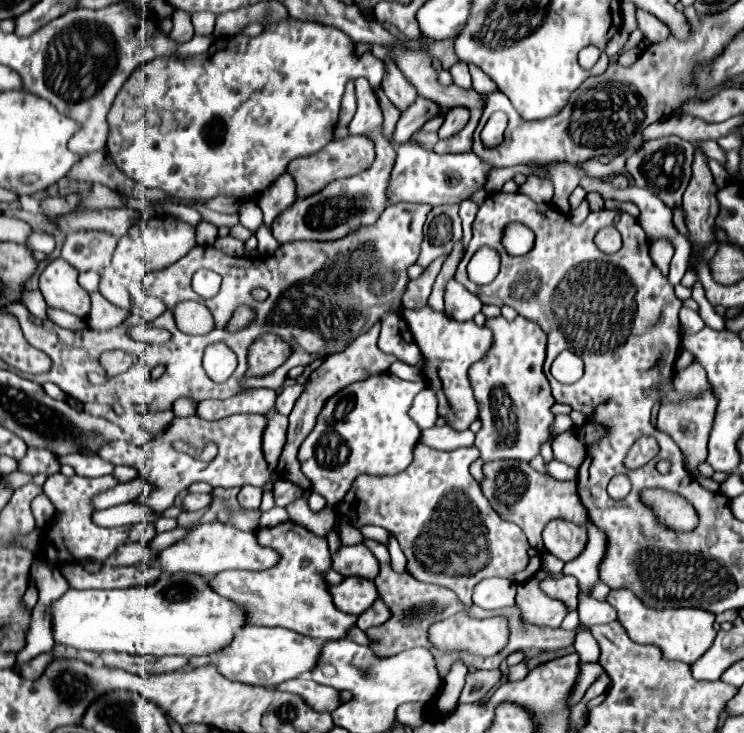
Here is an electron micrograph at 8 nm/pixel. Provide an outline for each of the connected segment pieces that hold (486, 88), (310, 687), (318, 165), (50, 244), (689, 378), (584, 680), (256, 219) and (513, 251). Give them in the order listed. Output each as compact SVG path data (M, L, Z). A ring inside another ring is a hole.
M470 65L470 75L474 79L474 89L480 93L492 93L496 91L496 83L492 83L492 79L488 79L488 75L484 75L484 71L480 71L476 65Z
M304 677L284 681L284 683L276 685L274 689L290 691L290 693L300 695L316 711L334 711L336 705L340 705L340 697L332 687L318 685L318 683L314 683L310 679L304 679Z
M360 135L342 137L342 139L330 141L322 151L318 151L316 155L310 155L310 159L295 159L290 162L287 172L290 171L290 175L296 183L296 199L306 199L308 195L316 195L318 191L322 191L334 179L356 175L356 173L368 169L372 165L372 159L374 159L372 141L368 141Z
M32 233L30 241L28 241L28 247L36 249L36 251L42 251L42 253L48 255L54 249L54 237L46 235L46 233Z
M692 363L688 369L678 371L674 375L674 387L682 395L682 399L680 399L680 403L666 403L660 407L656 427L660 427L660 431L664 431L664 433L672 435L672 439L676 439L682 453L688 455L690 467L696 469L702 463L702 459L706 459L706 445L708 445L708 437L710 437L710 429L712 429L716 405L718 405L716 395L706 379L704 367L700 367L698 363Z
M580 661L580 675L578 675L576 683L574 683L574 689L572 689L572 693L570 693L568 705L570 705L570 707L576 705L576 703L584 697L586 689L588 689L600 675L604 675L604 673L606 673L606 671L602 669L600 663L584 663L584 661Z
M254 201L242 203L238 215L240 215L240 223L246 229L250 229L252 233L256 233L256 229L262 225L262 211L260 211L260 207Z
M508 223L502 233L502 245L508 255L524 255L532 249L534 235L524 223Z

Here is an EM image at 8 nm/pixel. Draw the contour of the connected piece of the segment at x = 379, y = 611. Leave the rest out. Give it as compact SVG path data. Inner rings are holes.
M378 599L374 603L374 607L370 607L368 611L364 611L364 615L358 617L358 627L362 631L366 631L368 627L378 627L378 625L384 625L388 619L392 617L392 611L388 609L386 603L382 603L382 599Z

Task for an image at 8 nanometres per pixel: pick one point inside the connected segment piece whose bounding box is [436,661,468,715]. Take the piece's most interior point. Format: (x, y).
(447, 702)

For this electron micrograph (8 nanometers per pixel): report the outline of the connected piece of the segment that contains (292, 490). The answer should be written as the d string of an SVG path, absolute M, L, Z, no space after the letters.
M278 479L276 483L274 483L274 503L278 505L278 507L286 507L288 503L292 503L294 499L300 499L302 497L302 489L296 485L296 483L292 483L292 481L284 481L284 479Z

